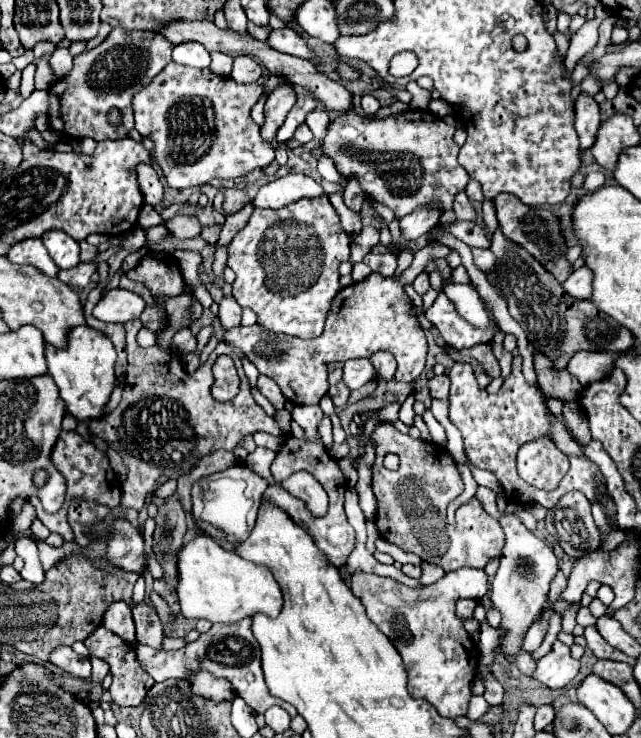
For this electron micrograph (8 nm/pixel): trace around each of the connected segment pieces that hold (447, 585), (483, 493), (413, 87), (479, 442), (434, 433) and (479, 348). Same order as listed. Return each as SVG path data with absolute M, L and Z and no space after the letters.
M460 568L447 572L434 584L413 590L393 578L357 570L349 582L353 594L367 608L367 616L391 640L403 658L413 698L423 698L445 718L467 714L471 682L475 678L477 646L455 616L457 598L481 598L487 592L487 574L481 568Z
M479 486L477 488L477 494L475 494L475 498L483 504L483 508L485 508L485 512L487 514L491 514L493 518L499 518L501 514L497 512L497 504L495 504L495 492L493 490L489 490L489 488L485 488L485 486Z
M409 82L405 88L413 96L411 104L409 104L411 108L429 108L429 102L431 102L431 92L429 90L417 86L415 82Z
M521 356L513 358L513 370L511 370L509 378L504 380L500 390L492 396L479 388L473 368L469 364L453 364L453 368L449 370L449 380L451 383L449 420L463 434L467 458L477 468L493 472L497 476L497 480L501 482L505 496L511 502L517 502L517 504L537 502L545 508L553 508L557 504L557 500L565 492L571 492L571 490L581 490L591 502L597 500L595 488L597 488L597 480L603 480L603 476L593 462L583 460L583 458L569 458L569 472L565 474L565 478L553 492L529 486L525 480L519 478L519 474L515 470L515 454L517 454L519 446L529 440L549 434L545 398L541 396L541 392L537 388L533 388L525 382L525 378L521 374Z
M427 410L427 412L423 414L423 420L425 420L427 428L429 428L429 436L431 436L431 440L433 440L435 444L443 446L443 442L447 442L447 434L445 434L445 428L433 418L431 410Z
M475 344L475 348L461 348L459 352L469 358L475 358L483 366L487 376L499 376L499 362L493 356L491 344Z

